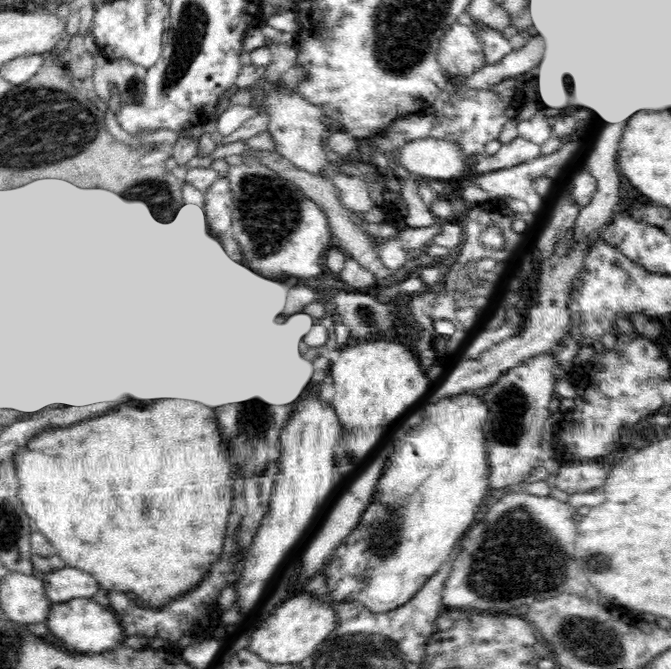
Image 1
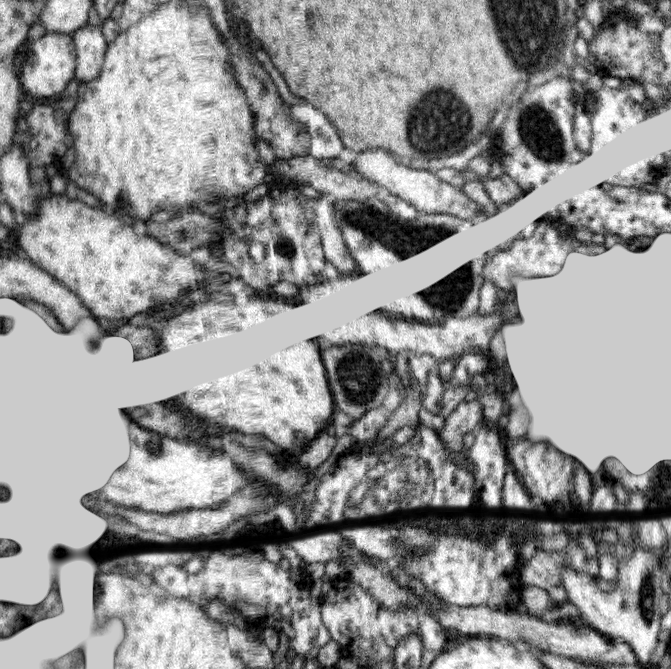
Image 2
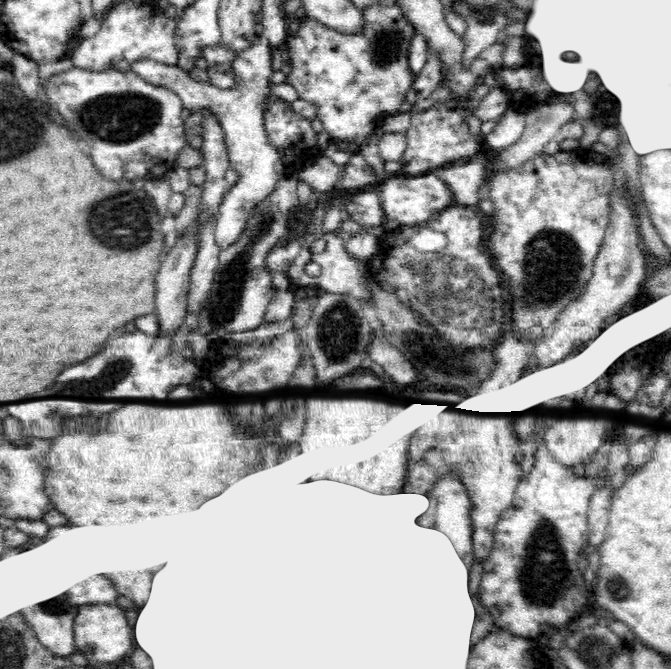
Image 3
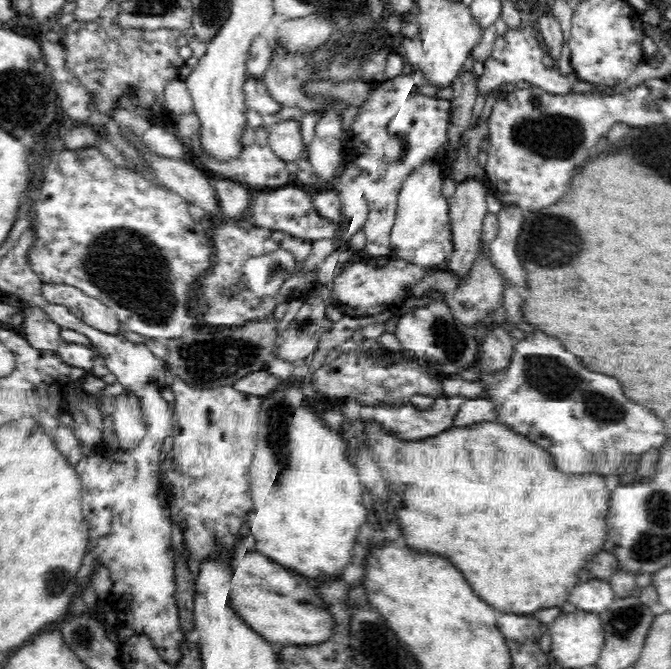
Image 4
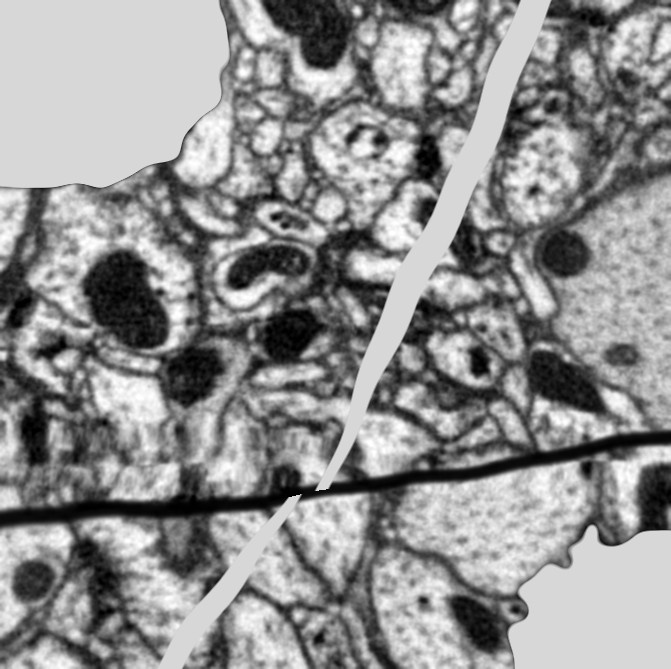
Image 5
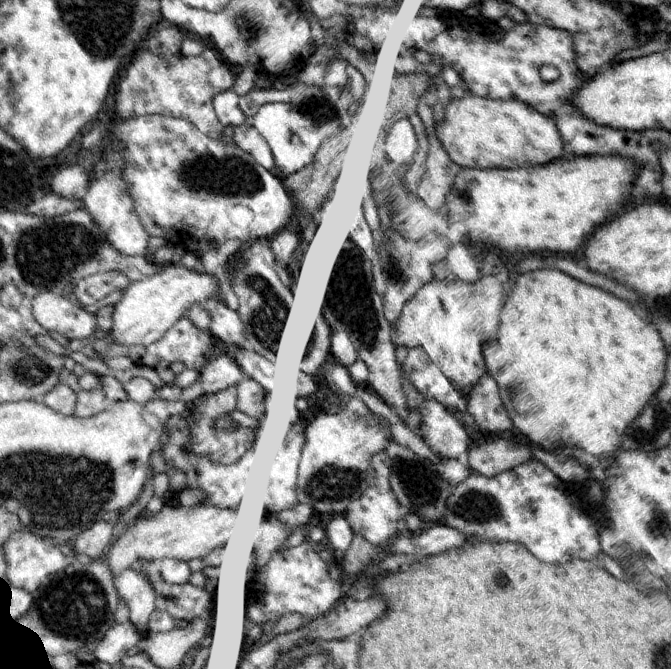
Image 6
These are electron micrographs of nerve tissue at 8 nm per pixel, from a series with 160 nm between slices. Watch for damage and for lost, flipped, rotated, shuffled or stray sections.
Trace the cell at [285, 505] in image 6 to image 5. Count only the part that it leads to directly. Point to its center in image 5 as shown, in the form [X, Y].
[367, 183]

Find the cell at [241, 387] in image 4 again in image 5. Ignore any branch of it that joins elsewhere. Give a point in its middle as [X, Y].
[388, 443]

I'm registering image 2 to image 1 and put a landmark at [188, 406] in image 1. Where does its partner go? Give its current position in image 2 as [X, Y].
[249, 152]

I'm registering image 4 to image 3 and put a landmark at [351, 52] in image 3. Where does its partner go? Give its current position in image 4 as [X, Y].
[321, 45]

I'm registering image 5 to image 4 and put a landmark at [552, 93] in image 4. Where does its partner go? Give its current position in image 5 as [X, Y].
[577, 93]

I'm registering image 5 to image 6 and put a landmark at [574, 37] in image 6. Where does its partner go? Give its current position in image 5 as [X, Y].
[195, 660]

